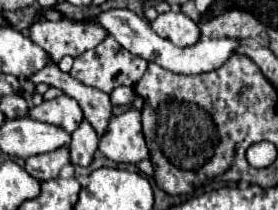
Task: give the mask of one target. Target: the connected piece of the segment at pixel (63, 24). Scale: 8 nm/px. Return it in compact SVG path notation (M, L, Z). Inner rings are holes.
M68 18L56 22L38 20L30 28L30 38L50 54L52 62L60 62L62 56L76 58L96 48L106 36L108 32L96 22L72 22Z

